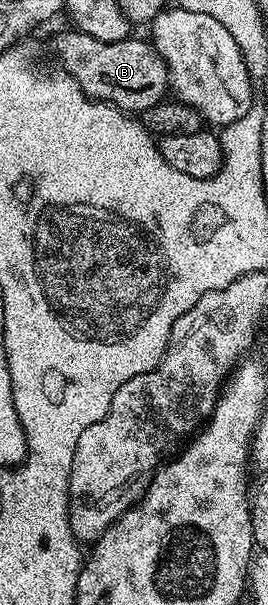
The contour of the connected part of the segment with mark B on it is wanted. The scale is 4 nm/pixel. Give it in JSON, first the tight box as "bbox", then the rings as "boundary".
{"bbox":[59,29,168,113],"boundary":[[[74,29],[68,32],[68,35],[63,35],[59,39],[59,59],[63,62],[62,70],[74,77],[77,85],[91,99],[109,103],[112,107],[118,107],[120,111],[142,113],[145,109],[164,102],[168,98],[167,66],[163,64],[163,58],[156,53],[150,42],[143,40],[142,43],[141,40],[135,39],[136,37],[128,37],[121,41],[97,41],[97,37],[89,37]]]}

